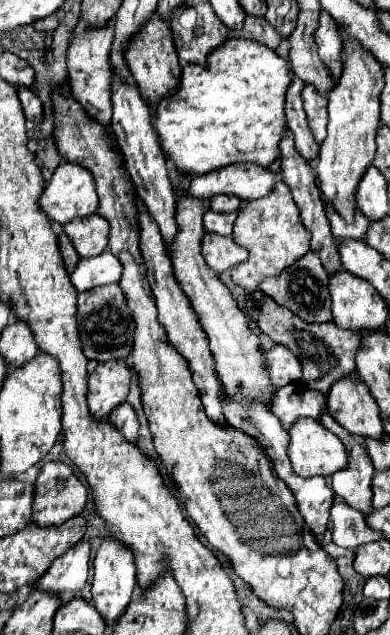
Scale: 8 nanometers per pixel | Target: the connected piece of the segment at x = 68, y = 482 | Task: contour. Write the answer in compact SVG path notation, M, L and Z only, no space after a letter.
M47 462L37 476L35 484L35 502L33 502L33 520L39 526L59 526L73 516L79 516L87 504L87 486L77 478L71 466L63 462Z

